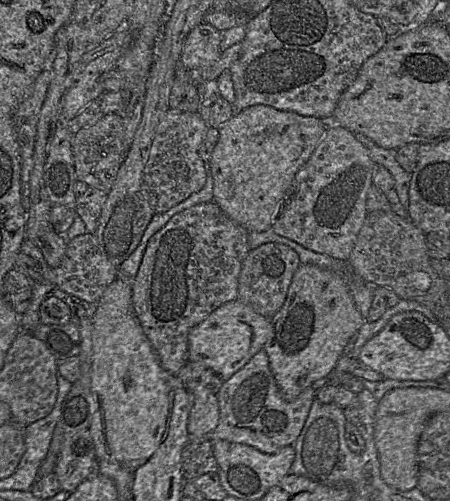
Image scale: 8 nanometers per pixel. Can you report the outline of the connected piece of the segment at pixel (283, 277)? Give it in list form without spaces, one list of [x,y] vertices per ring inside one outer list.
[[[265,243],[250,250],[238,278],[237,300],[271,319],[283,306],[292,278],[301,264],[298,254],[280,243]]]

